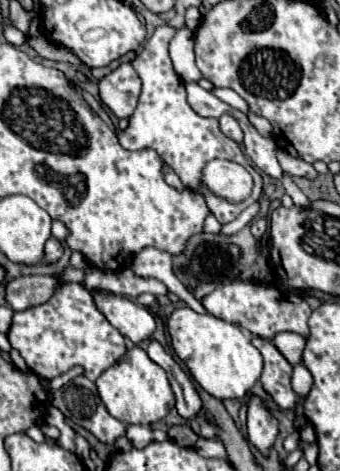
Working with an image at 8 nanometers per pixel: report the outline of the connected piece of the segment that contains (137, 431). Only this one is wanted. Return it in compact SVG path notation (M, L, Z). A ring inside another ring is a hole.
M127 426L127 438L133 442L135 448L145 448L147 444L155 440L165 440L167 432L159 428L147 428L147 426Z

